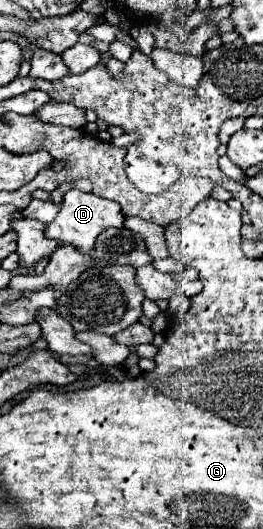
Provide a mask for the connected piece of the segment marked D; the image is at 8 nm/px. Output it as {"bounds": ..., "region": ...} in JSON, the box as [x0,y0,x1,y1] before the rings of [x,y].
{"bounds":[45,190,125,252],"region":[[[69,190],[65,194],[65,200],[61,204],[61,210],[53,222],[47,224],[45,236],[53,238],[61,244],[71,244],[83,252],[91,250],[95,246],[95,238],[105,230],[105,228],[123,228],[125,216],[121,214],[121,206],[113,200],[99,198],[95,194],[85,194],[81,190]]]}

